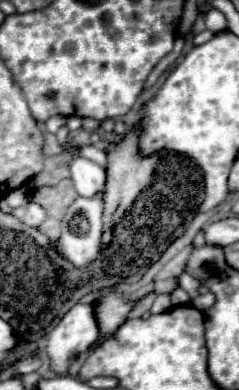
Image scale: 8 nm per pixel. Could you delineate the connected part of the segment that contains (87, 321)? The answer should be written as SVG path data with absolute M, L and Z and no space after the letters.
M93 303L73 305L65 317L47 335L45 353L49 357L49 367L55 373L67 373L69 365L87 351L99 337L99 327L95 321Z

